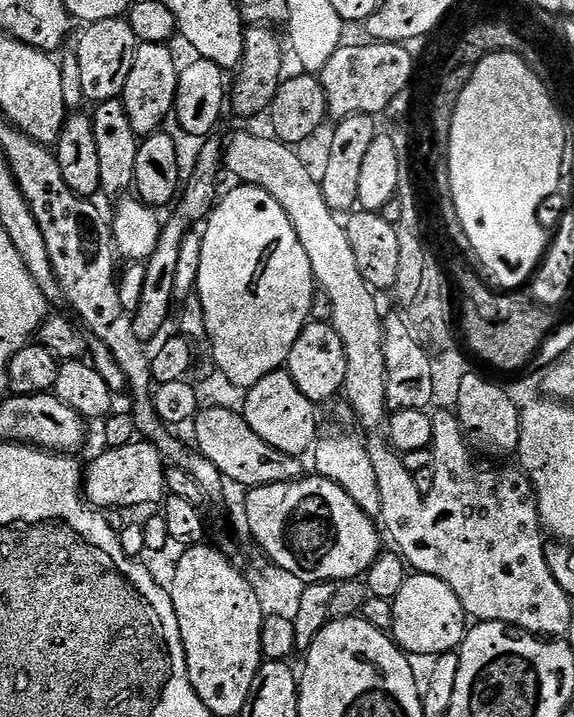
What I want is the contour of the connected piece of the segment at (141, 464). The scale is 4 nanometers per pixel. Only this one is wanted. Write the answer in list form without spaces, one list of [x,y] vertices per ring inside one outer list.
[[[133,442],[126,446],[122,446],[120,449],[112,449],[109,448],[107,450],[102,451],[100,457],[97,458],[96,461],[93,462],[92,465],[87,465],[86,471],[82,476],[82,495],[91,507],[97,510],[105,510],[105,509],[123,509],[130,510],[130,508],[140,508],[143,504],[156,504],[159,505],[161,501],[165,499],[166,493],[168,492],[167,486],[167,474],[166,474],[166,461],[164,459],[164,455],[162,455],[159,450],[155,448],[153,444],[149,444],[147,442]]]

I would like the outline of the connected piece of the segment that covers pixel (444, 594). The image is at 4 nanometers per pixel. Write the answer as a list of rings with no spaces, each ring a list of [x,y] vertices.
[[[423,574],[409,575],[392,601],[392,609],[394,622],[390,635],[405,653],[413,657],[431,658],[443,652],[455,652],[464,641],[466,617],[462,602],[458,602],[458,594],[454,594],[454,590],[438,578]]]

